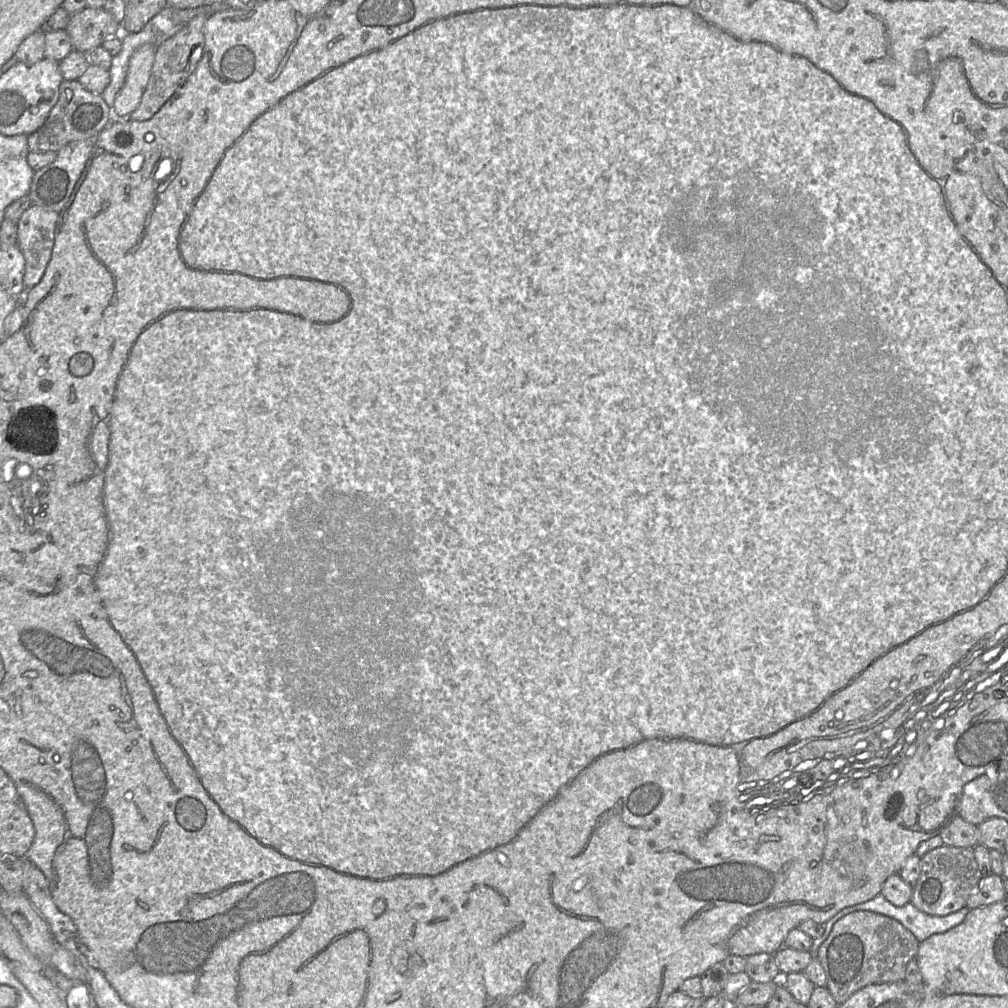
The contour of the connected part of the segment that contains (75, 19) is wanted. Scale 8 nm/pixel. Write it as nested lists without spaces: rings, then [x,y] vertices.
[[[86,6],[71,14],[65,30],[73,48],[88,54],[108,38],[119,36],[122,24],[104,7]]]

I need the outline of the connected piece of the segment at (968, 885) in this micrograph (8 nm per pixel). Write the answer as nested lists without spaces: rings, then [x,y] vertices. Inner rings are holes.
[[[943,845],[929,851],[920,860],[920,877],[913,886],[911,903],[922,912],[945,916],[966,906],[983,875],[979,870],[973,848]]]

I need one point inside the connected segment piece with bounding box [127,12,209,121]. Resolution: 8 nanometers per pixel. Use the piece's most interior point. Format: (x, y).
(176, 58)

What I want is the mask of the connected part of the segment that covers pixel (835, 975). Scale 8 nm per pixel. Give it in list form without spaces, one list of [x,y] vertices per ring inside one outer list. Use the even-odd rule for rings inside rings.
[[[856,911],[838,920],[828,938],[820,945],[814,957],[817,958],[826,974],[826,988],[838,1005],[863,987],[871,984],[901,982],[905,980],[908,963],[916,959],[920,946],[917,938],[899,921],[871,911]]]

